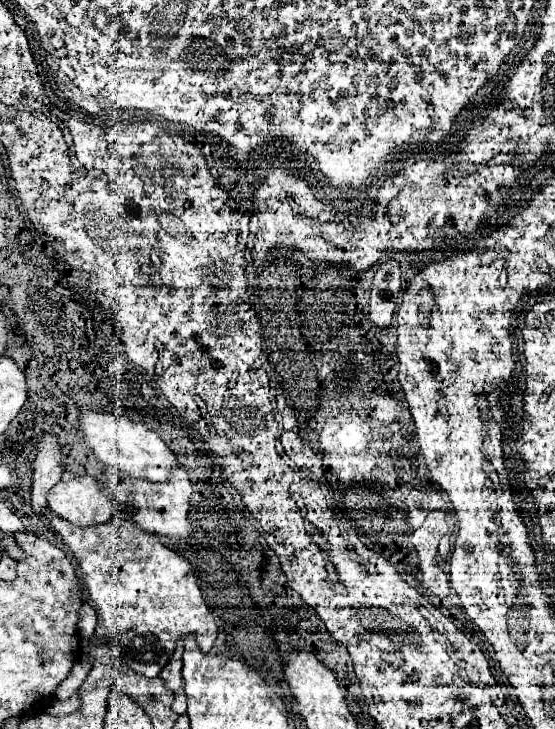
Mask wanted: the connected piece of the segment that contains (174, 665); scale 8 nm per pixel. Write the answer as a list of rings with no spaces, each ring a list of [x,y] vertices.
[[[179,650],[173,652],[171,660],[169,660],[167,666],[161,670],[159,676],[163,678],[163,682],[165,682],[165,686],[167,686],[169,690],[181,688],[181,652],[179,652]]]

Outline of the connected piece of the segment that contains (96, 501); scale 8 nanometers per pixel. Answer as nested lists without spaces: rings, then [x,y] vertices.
[[[91,476],[67,478],[55,484],[47,496],[49,510],[77,526],[105,524],[115,512],[115,502]]]

